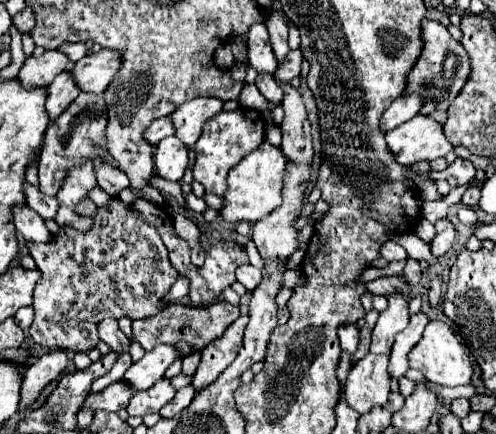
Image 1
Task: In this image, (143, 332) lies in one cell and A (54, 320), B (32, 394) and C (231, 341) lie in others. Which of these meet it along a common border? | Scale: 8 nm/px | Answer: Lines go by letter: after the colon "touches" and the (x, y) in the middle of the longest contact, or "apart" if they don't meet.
A: touches (151, 316)
B: apart
C: touches (220, 336)

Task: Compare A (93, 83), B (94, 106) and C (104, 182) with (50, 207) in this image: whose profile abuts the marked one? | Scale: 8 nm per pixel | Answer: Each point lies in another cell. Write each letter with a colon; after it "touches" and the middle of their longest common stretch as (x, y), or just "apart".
A: apart
B: touches (45, 194)
C: apart

